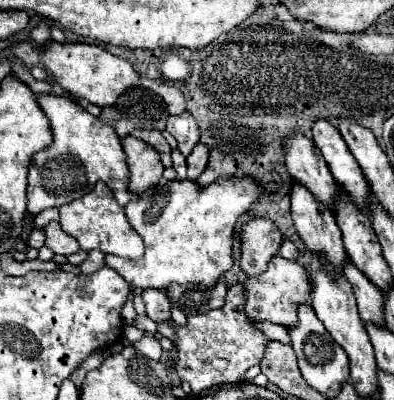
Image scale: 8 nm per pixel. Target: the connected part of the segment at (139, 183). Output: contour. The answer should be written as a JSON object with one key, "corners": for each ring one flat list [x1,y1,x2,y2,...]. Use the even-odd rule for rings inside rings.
{"corners":[[134,136,122,138,122,148,128,162,128,192,130,194,144,194,148,188,156,186,162,178,164,166,160,162,160,154,142,140]]}

